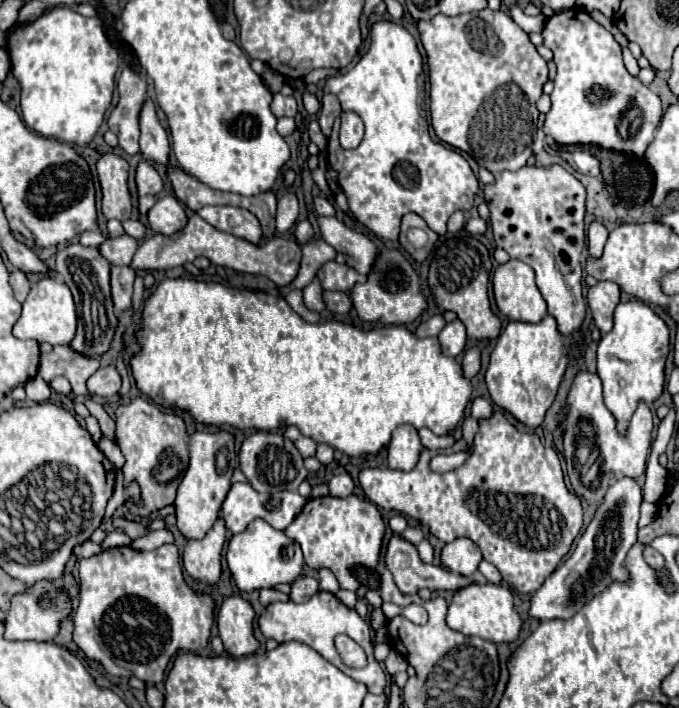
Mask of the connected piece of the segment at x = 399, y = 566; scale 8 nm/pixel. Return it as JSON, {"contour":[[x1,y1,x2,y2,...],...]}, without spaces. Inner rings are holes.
{"contour":[[394,534,388,542,386,566,394,576,394,582,402,594,418,594,422,588,430,590,458,590,470,584,468,578,452,574,450,570,434,564,424,564,416,548]]}

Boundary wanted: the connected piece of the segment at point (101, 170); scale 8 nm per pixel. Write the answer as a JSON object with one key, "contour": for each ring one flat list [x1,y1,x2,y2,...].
{"contour":[[106,152,96,162,96,172,102,188,102,214,120,222,130,218,132,202,128,192,128,162,114,152]]}

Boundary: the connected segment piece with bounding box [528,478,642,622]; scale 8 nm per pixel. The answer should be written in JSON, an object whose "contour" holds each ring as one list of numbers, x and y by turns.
{"contour":[[622,478,614,486,608,488,604,502,598,506,594,520,578,540,574,554,560,564,536,590,530,600,528,616,534,620,568,620,578,614,584,604,588,604,594,596,604,592,614,582,628,582,630,572,626,572,624,560,628,550,636,544,638,532,638,516,640,516,642,492,636,480]]}

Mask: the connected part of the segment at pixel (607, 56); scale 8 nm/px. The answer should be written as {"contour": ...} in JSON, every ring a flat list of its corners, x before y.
{"contour":[[570,8,546,20,542,38,544,46,548,46,554,52,554,62,558,66,558,74,554,78,554,92,550,94,552,108,544,120,544,134,552,136,556,144,562,146,596,144,606,150,624,152,638,158,644,156,650,140,654,138,654,130,660,124,662,104,660,98,648,90,648,86,644,86,638,78,628,74,622,62,620,44,614,40,614,36,608,30,604,30,598,22,594,22,588,12,580,8]]}

